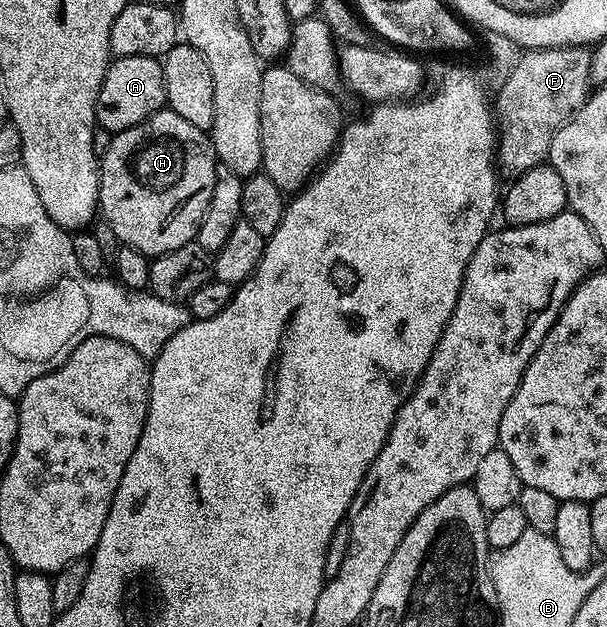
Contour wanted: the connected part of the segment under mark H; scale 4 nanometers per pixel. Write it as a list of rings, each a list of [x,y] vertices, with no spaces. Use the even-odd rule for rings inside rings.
[[[169,107],[161,109],[159,113],[152,114],[148,119],[136,123],[136,127],[128,127],[124,131],[113,134],[108,148],[108,155],[100,158],[100,172],[98,174],[98,208],[100,217],[111,224],[112,229],[123,245],[130,245],[136,251],[146,254],[153,259],[161,253],[176,251],[176,247],[184,247],[191,244],[198,236],[198,228],[208,211],[208,203],[212,199],[212,187],[216,187],[216,171],[219,167],[218,156],[214,153],[214,144],[209,139],[207,130],[200,127],[192,127],[192,123],[186,122],[181,115],[176,115]]]

